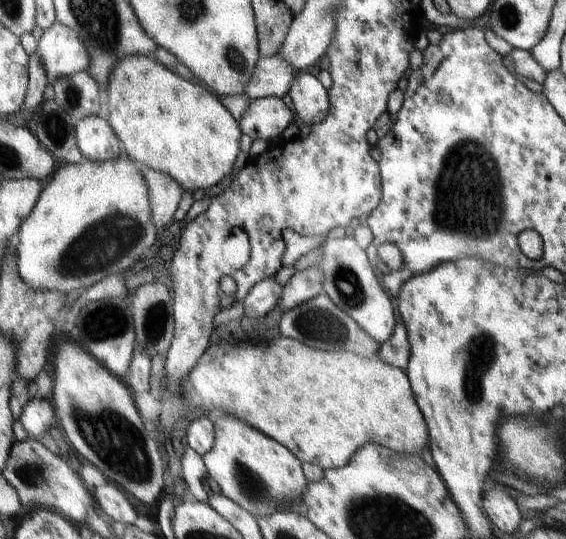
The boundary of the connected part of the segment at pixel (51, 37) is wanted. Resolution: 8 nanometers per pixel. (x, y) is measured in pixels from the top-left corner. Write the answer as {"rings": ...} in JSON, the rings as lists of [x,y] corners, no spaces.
{"rings":[[[58,21],[44,30],[35,53],[48,82],[56,82],[89,69],[89,56],[85,46],[71,30]]]}

